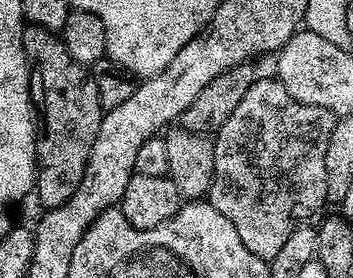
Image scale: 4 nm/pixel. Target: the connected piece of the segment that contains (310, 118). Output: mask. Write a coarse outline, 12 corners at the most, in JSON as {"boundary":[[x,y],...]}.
{"boundary":[[257,78],[209,202],[257,258],[329,204],[336,113]]}

